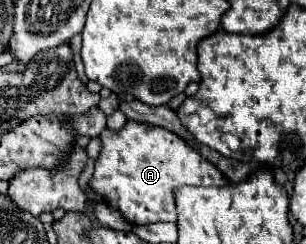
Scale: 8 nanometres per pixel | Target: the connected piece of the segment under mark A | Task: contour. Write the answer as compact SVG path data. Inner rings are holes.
M127 121L123 129L111 131L105 129L101 135L101 151L99 157L95 159L95 173L89 181L91 189L103 197L103 201L109 207L115 207L121 211L121 215L135 225L147 225L147 223L157 223L157 221L177 221L177 211L175 211L175 199L173 199L173 189L181 185L227 185L227 179L223 173L209 163L199 151L189 147L179 135L157 127L149 123L137 123L137 121Z

